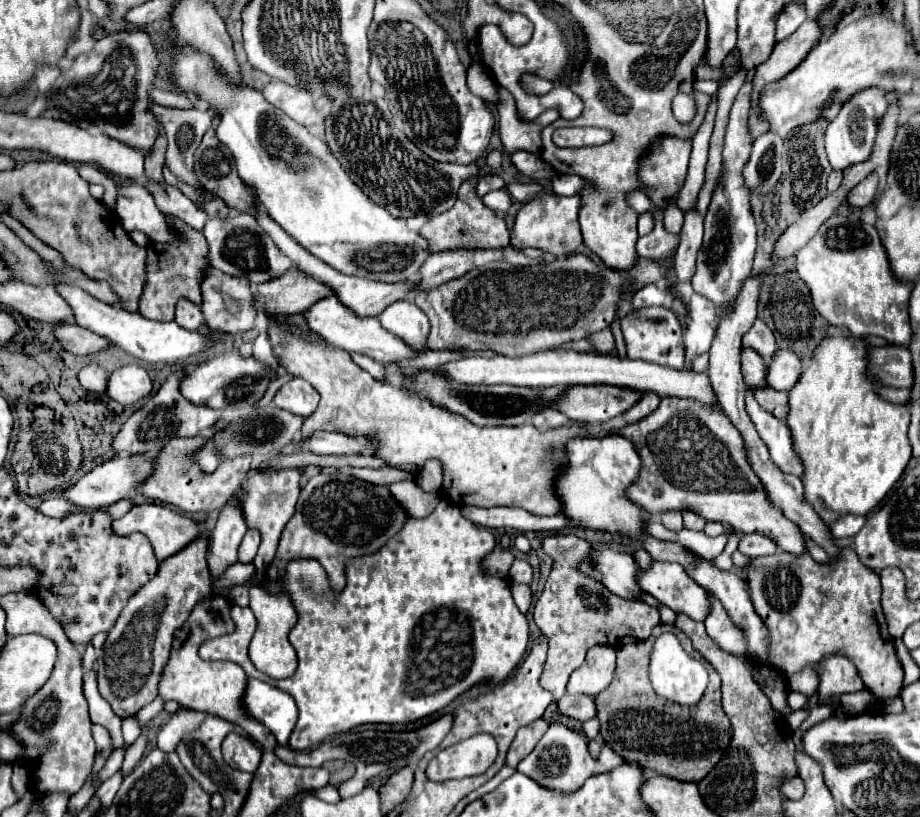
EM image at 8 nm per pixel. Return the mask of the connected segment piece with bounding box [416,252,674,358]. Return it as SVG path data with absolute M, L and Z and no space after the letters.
M580 252L534 268L516 268L508 262L498 262L476 268L428 292L420 290L416 294L416 306L430 320L428 344L432 350L496 350L514 358L550 350L562 342L582 340L606 328L616 316L626 280L636 284L636 288L650 282L660 284L672 266L674 256L664 262L638 256L636 268L620 272Z

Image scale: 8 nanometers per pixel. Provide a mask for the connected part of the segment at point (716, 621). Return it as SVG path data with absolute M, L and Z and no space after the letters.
M708 594L708 602L712 604L712 612L708 612L708 616L704 620L706 632L722 650L726 650L730 654L744 656L746 644L744 644L742 632L732 624L732 620L728 618L724 606L720 604L720 600L716 600L716 596Z

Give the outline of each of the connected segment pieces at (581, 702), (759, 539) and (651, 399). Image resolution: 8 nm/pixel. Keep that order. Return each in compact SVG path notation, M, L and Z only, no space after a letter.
M564 694L558 700L558 712L564 716L570 716L574 720L590 720L596 716L596 708L594 708L594 700L592 696L570 696Z
M744 534L740 538L738 550L742 554L750 556L750 558L758 558L758 556L770 556L770 554L774 554L778 550L778 546L770 538L762 536L762 534Z
M646 392L646 394L642 396L642 400L640 400L632 410L628 410L628 412L622 414L622 418L626 420L626 424L638 422L638 420L646 418L650 412L654 412L654 410L658 408L658 404L660 404L660 398L658 398L656 394L652 394L652 392Z

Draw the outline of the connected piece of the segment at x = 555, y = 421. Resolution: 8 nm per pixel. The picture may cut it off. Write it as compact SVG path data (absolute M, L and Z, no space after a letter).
M554 408L544 410L542 414L534 416L534 420L532 420L532 424L542 430L544 428L560 428L560 426L566 426L566 422L568 422L568 418L560 410L554 410Z

